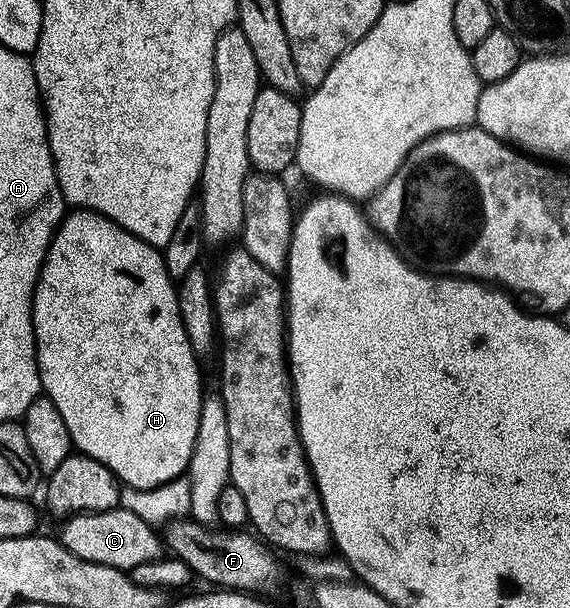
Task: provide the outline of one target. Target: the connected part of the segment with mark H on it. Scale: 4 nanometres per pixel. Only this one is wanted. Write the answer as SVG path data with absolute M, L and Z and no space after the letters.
M72 209L60 220L59 227L52 235L36 282L36 292L32 295L36 364L43 394L50 401L54 401L54 405L58 405L58 413L62 413L62 421L66 421L66 429L70 429L73 448L79 454L88 455L94 461L101 462L106 469L113 472L121 484L140 490L152 490L187 472L194 441L198 437L200 410L206 394L206 388L200 384L200 367L196 364L199 363L198 357L186 337L186 329L178 313L177 290L177 284L166 273L164 256L157 248L144 243L115 223L109 223L105 215L99 215L96 211Z

